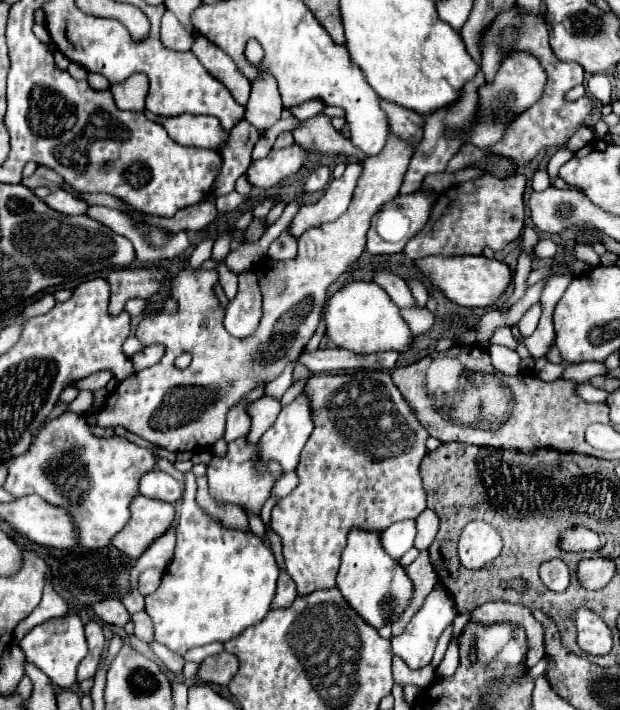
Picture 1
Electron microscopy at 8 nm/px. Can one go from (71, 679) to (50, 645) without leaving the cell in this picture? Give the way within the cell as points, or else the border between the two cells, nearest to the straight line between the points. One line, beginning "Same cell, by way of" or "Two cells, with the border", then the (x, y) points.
Same cell, by way of (61, 662)

